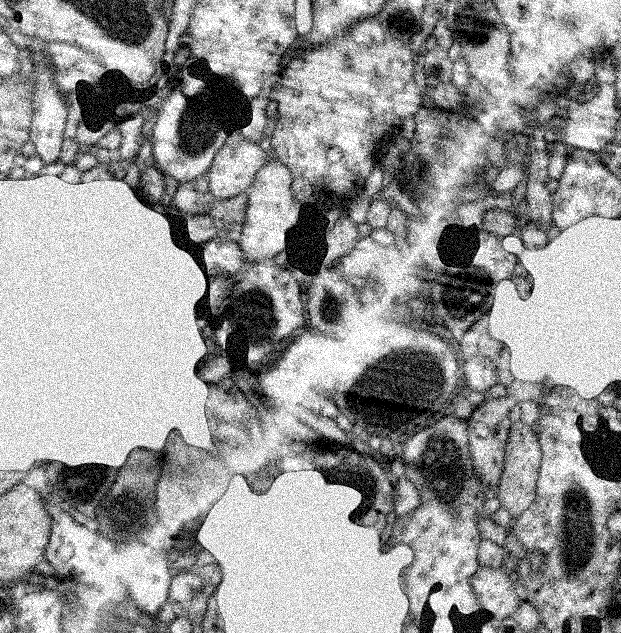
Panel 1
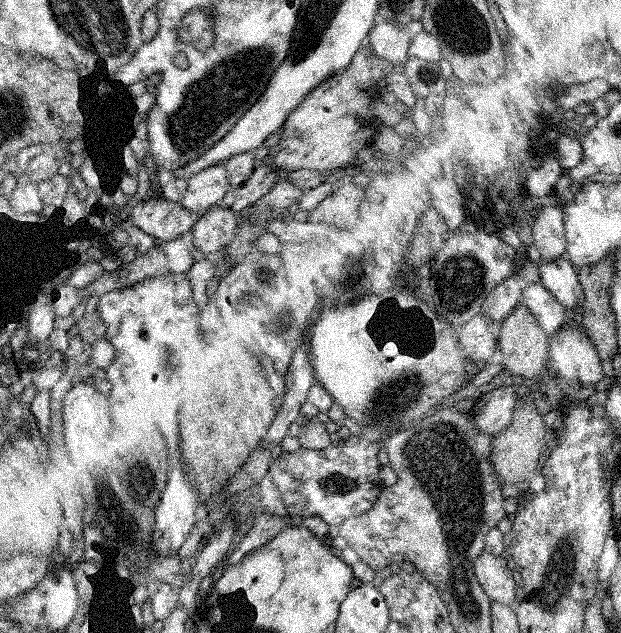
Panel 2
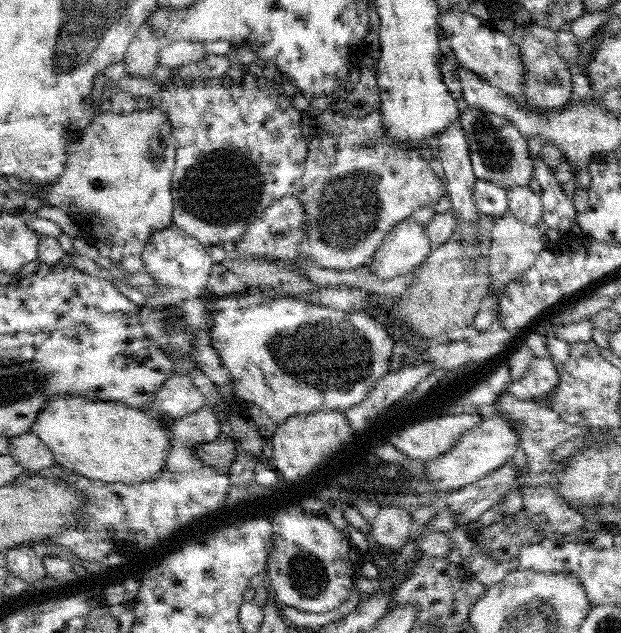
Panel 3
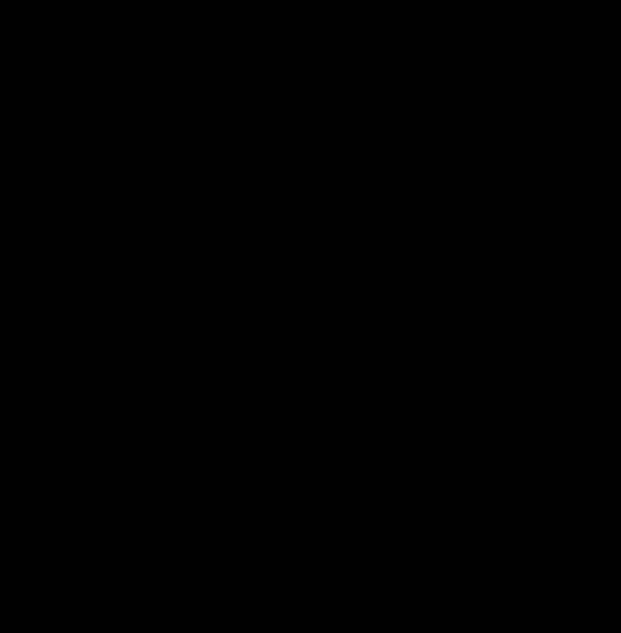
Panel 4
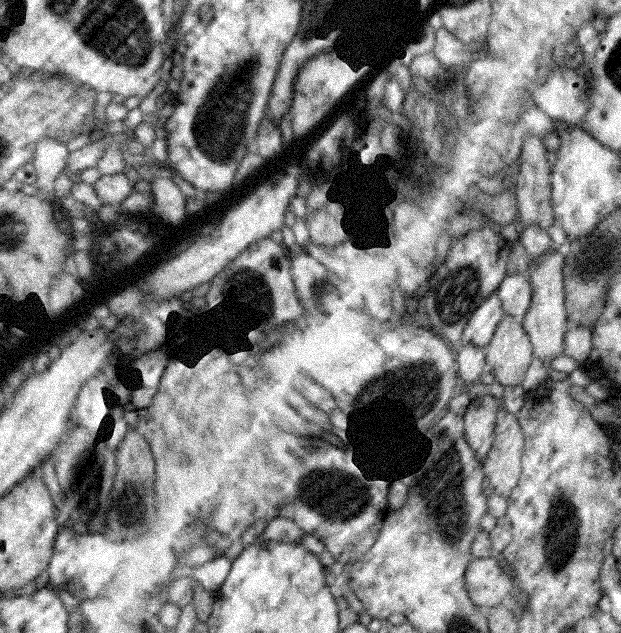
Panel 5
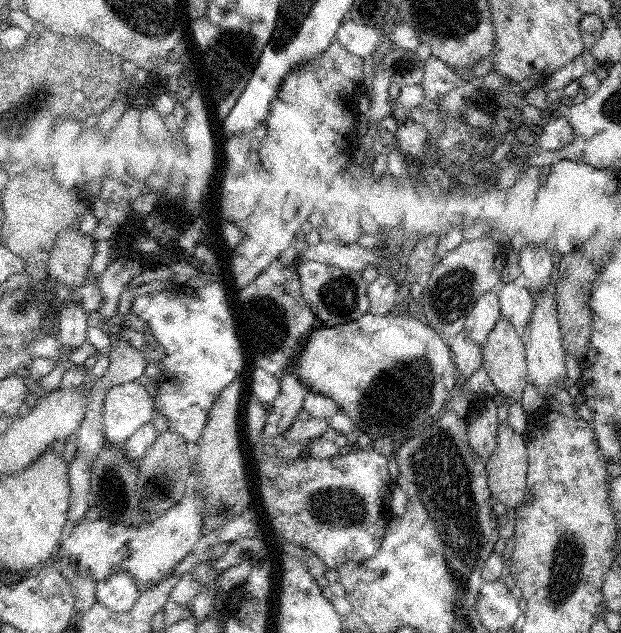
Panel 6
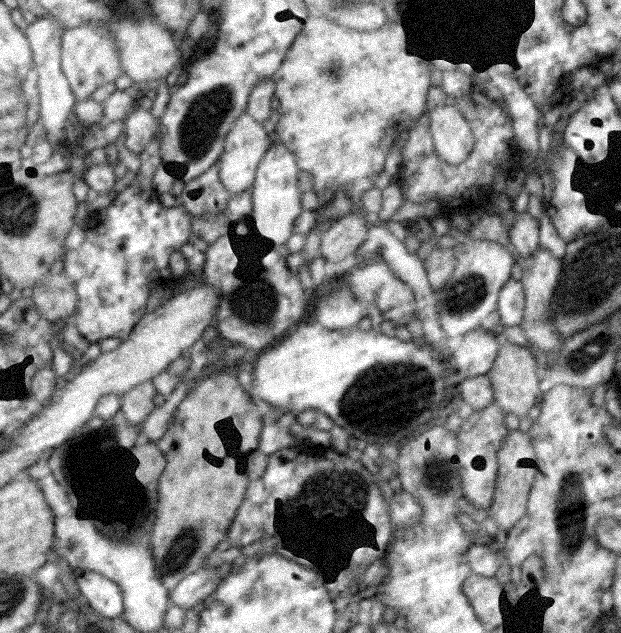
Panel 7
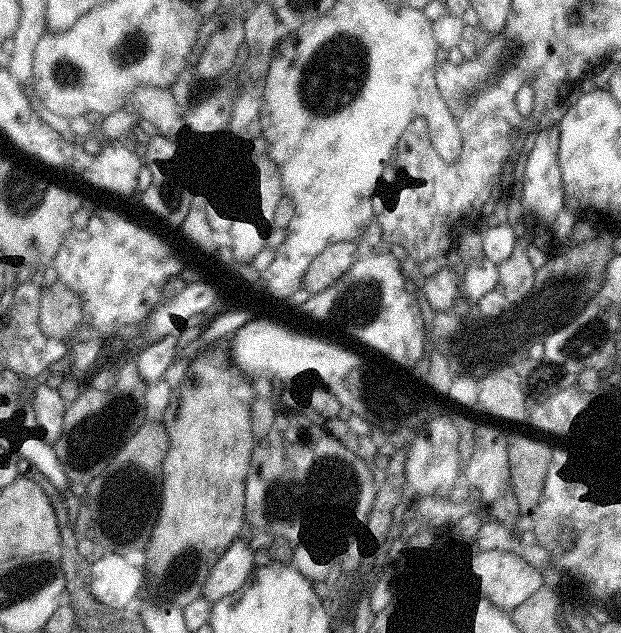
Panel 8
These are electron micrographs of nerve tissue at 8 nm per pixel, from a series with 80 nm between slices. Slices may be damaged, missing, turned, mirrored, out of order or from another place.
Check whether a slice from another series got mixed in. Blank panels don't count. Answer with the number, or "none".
3

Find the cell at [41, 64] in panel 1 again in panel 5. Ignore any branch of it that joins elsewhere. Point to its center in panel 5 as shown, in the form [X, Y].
[52, 156]

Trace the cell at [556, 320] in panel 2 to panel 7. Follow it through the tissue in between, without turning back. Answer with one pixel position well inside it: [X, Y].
[510, 307]

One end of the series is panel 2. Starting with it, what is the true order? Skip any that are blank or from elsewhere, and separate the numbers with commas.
2, 6, 5, 1, 7, 8

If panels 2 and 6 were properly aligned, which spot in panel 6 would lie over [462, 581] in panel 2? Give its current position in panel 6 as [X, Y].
[462, 627]

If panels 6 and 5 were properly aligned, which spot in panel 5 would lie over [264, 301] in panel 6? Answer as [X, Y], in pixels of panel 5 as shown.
[254, 277]

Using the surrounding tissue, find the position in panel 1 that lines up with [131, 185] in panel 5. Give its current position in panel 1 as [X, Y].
[118, 172]

